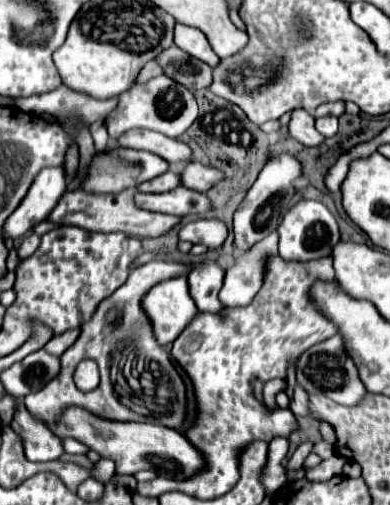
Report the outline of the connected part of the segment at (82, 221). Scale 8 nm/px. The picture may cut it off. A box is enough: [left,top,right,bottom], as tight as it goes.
[48,190,182,238]

